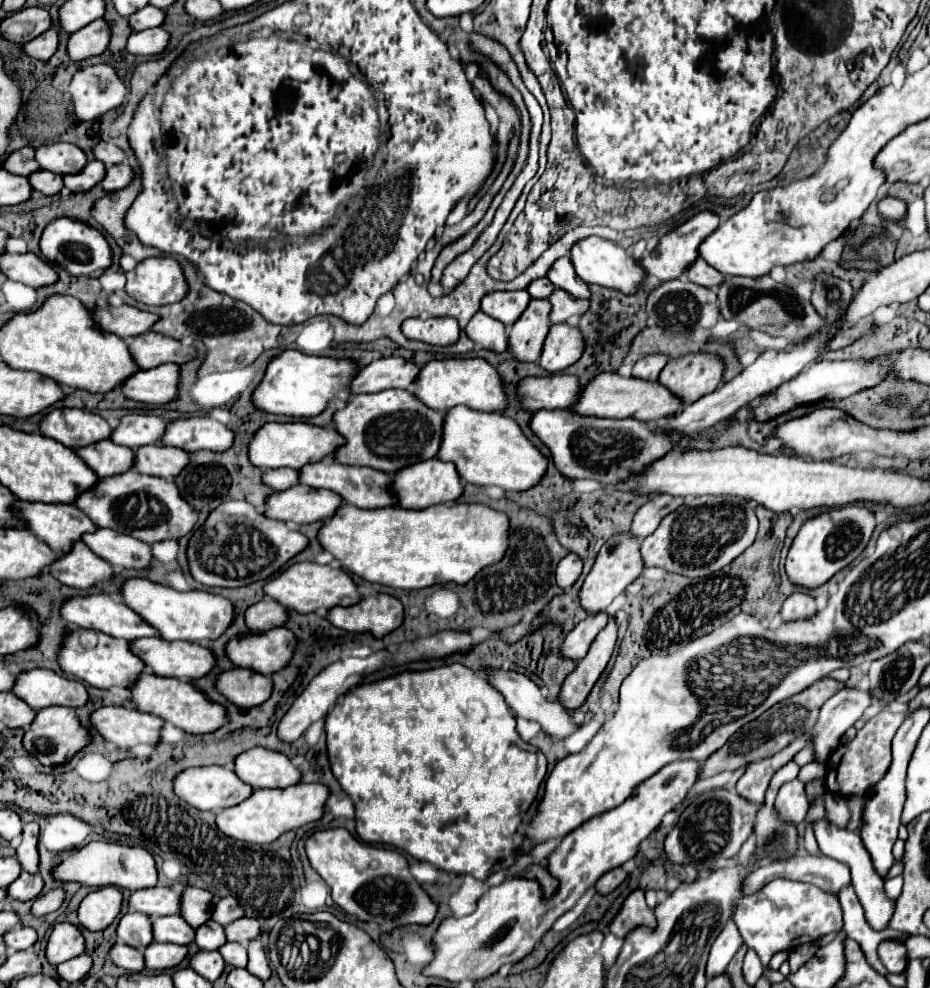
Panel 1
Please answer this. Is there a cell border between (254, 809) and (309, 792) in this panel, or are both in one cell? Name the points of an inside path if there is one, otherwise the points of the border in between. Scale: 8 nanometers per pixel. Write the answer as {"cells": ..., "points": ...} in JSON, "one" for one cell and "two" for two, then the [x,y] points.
{"cells":"one","points":[[259,811],[290,797]]}

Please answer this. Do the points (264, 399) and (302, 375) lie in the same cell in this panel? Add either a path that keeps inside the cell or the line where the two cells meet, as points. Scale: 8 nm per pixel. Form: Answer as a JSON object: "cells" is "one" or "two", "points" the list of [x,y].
{"cells":"one","points":[[288,384]]}

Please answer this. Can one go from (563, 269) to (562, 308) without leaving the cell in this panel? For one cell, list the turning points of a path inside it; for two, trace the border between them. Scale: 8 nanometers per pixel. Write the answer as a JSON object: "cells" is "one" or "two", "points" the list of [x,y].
{"cells":"two","points":[[556,288],[565,290],[567,293],[571,293],[571,295],[573,295],[573,297],[577,297],[577,299],[590,300]]}

